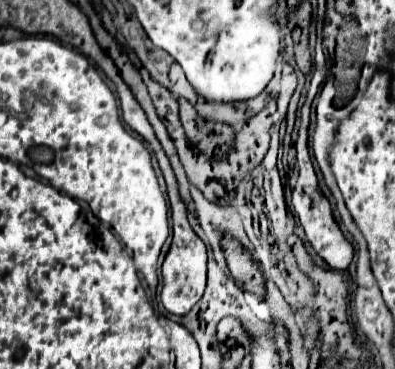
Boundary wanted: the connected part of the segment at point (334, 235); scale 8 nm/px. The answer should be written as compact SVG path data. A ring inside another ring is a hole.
M312 81L310 82L310 89L307 93L306 99L300 108L301 124L299 128L298 139L295 143L296 147L296 160L301 167L299 171L299 179L297 179L297 185L293 189L293 211L295 215L299 217L303 229L305 229L305 235L309 239L309 243L313 245L313 249L317 251L317 255L321 259L327 261L327 265L331 269L339 269L339 271L345 271L351 261L353 261L353 245L347 241L347 237L343 235L343 231L339 229L335 217L333 217L333 211L331 211L331 203L329 199L323 195L323 191L319 189L319 181L317 181L317 173L313 169L313 161L311 161L311 155L309 155L309 142L308 142L308 128L310 125L310 113L312 104Z

